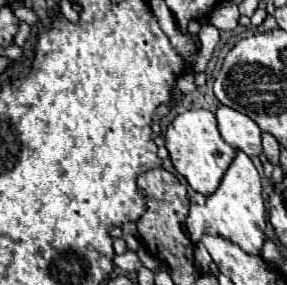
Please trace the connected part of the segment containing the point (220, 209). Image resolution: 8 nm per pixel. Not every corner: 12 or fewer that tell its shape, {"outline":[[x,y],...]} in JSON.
{"outline":[[236,152],[204,206],[190,204],[190,240],[228,238],[248,254],[264,242],[258,170]]}

